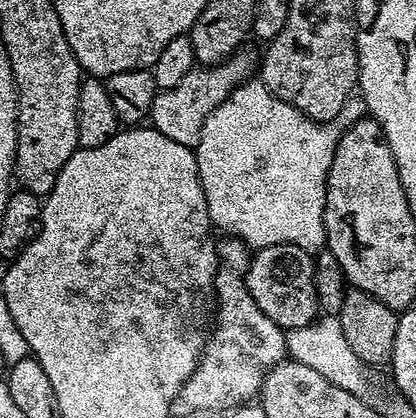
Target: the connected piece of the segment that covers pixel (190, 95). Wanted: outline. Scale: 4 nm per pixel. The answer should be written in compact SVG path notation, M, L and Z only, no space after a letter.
M238 50L226 60L221 61L214 66L196 66L191 69L189 74L185 74L185 78L181 78L181 82L177 82L177 86L165 88L156 91L153 98L153 106L151 107L151 115L149 117L150 127L155 128L161 134L165 134L165 138L173 138L173 142L181 142L186 148L194 149L199 142L201 134L201 126L205 126L205 118L214 108L221 106L221 102L225 102L225 98L229 98L229 94L238 84L246 84L252 79L254 70L257 68L257 60L250 56L246 50Z

